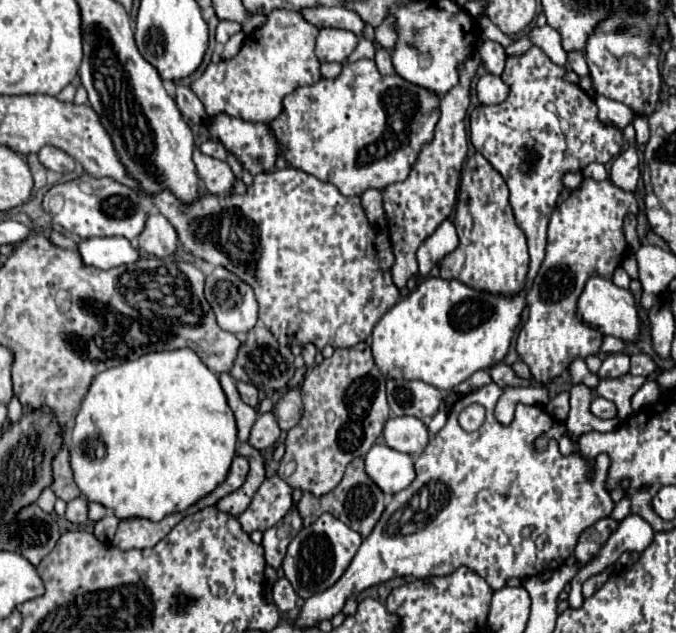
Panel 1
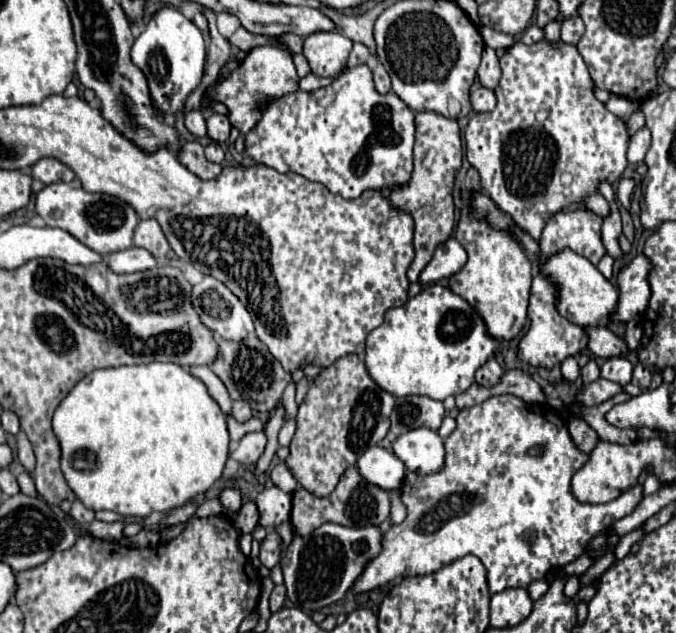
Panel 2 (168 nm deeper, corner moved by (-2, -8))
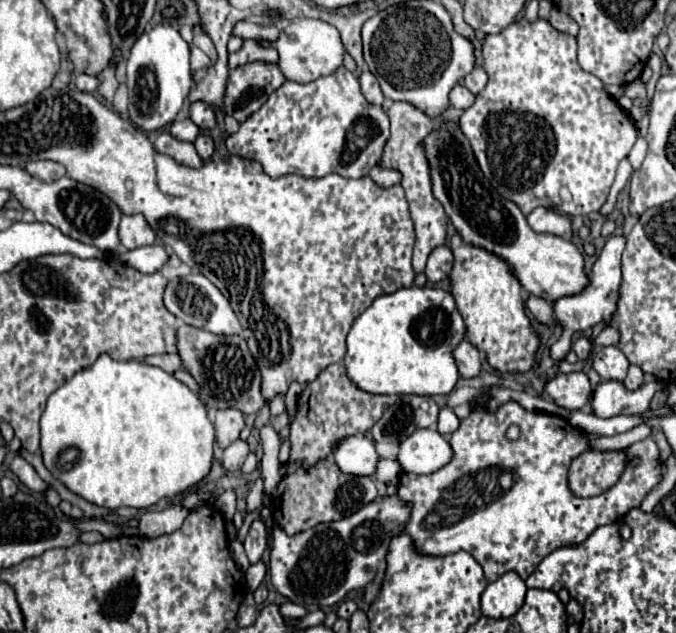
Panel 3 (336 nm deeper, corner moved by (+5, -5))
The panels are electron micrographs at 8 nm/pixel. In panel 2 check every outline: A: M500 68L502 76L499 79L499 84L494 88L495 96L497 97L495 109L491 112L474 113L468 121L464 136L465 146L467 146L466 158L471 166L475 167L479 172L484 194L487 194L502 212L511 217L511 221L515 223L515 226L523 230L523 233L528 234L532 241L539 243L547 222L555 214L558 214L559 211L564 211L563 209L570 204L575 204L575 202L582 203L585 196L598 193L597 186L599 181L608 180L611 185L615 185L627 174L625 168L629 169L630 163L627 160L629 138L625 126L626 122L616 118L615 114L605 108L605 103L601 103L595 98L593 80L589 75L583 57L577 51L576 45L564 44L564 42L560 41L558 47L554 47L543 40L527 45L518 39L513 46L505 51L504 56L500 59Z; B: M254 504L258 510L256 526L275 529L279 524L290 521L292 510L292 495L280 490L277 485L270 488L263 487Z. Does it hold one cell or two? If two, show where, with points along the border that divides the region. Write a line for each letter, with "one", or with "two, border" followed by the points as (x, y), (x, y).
A: one
B: one

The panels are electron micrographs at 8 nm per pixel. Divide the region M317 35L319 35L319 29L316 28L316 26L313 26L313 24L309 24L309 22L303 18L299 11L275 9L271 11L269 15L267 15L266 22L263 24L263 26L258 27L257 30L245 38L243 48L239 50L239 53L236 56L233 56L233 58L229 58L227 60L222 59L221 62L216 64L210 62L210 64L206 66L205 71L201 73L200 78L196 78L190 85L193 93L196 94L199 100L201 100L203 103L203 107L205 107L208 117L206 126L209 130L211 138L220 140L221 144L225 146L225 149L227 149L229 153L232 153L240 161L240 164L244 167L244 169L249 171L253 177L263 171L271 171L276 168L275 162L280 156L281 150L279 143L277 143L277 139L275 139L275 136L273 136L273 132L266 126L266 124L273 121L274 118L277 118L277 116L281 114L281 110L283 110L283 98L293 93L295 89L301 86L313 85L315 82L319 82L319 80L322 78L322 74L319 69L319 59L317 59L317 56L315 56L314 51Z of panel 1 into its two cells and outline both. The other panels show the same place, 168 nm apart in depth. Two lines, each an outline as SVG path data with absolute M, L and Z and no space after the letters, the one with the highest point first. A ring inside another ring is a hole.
M275 9L267 15L263 26L258 27L245 38L243 48L236 56L227 60L222 59L216 64L210 62L200 78L196 78L191 83L190 88L203 103L208 119L223 113L247 122L259 122L266 125L281 114L285 96L301 86L313 85L321 80L320 63L314 51L317 35L319 35L319 29L309 24L299 11Z
M222 113L208 119L206 126L211 138L220 140L225 149L232 153L253 177L263 171L271 171L276 168L275 162L280 156L280 146L271 129L264 123L247 122Z

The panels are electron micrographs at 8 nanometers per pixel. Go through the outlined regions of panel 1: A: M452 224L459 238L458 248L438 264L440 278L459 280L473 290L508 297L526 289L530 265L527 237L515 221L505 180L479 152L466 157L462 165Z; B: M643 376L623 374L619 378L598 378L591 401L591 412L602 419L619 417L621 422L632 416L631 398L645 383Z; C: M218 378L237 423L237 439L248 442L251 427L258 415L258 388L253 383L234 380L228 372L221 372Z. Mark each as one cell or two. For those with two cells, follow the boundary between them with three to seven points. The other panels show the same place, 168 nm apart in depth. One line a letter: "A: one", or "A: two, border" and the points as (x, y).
A: one
B: two, border (595, 395), (609, 399), (616, 407), (618, 416)
C: two, border (236, 381), (235, 387), (238, 395), (256, 409)

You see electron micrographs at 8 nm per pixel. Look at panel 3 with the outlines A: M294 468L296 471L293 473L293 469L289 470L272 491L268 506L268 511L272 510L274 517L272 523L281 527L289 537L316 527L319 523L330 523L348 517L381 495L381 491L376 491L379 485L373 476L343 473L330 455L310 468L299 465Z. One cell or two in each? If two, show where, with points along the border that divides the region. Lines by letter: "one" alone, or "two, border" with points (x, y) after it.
A: one

